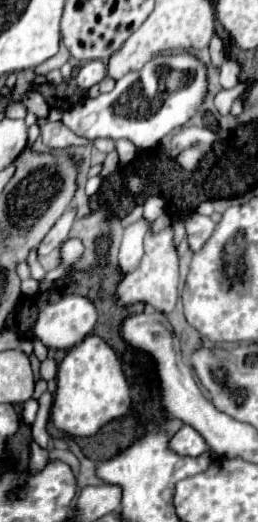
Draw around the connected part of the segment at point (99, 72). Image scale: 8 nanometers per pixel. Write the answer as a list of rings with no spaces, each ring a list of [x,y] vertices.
[[[91,60],[91,62],[81,66],[81,70],[79,70],[77,78],[73,80],[73,84],[83,88],[83,90],[89,90],[93,84],[97,84],[105,78],[105,72],[107,72],[107,66],[101,60]]]

